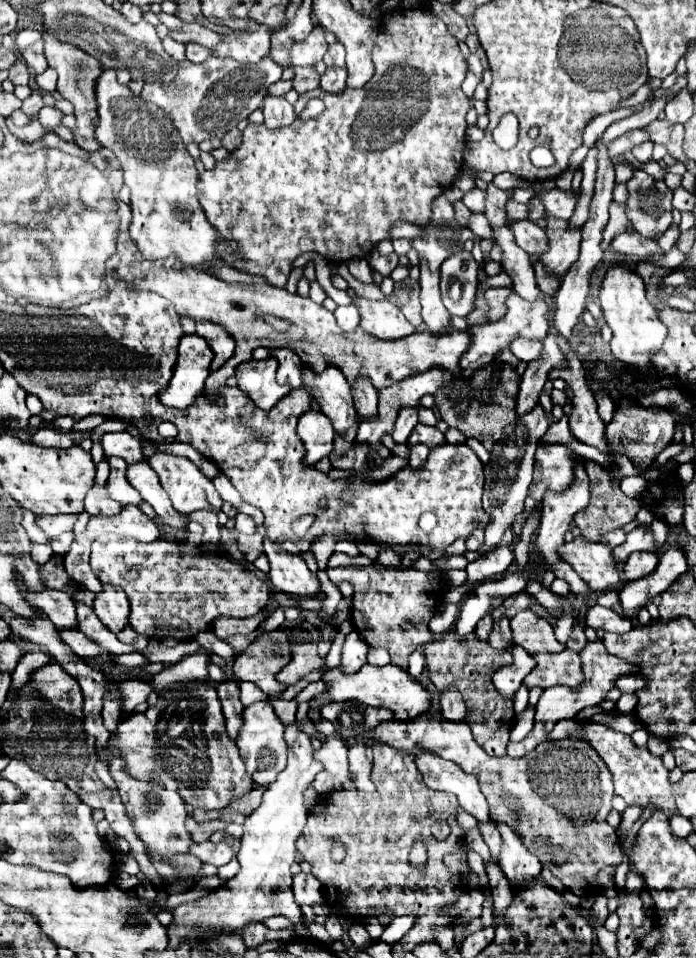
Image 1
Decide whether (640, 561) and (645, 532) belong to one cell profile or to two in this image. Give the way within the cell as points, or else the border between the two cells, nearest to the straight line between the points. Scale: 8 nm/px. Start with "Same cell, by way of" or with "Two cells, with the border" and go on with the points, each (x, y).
Two cells, with the border (621, 565), (624, 564), (629, 559), (629, 556), (631, 556), (631, 554), (634, 554), (635, 552), (656, 551)

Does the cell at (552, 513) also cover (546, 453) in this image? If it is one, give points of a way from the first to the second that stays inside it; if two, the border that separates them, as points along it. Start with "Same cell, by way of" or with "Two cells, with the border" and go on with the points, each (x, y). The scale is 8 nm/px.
Two cells, with the border (539, 503), (547, 492), (563, 493), (569, 486), (572, 486), (574, 482), (574, 469), (577, 468), (577, 460)

